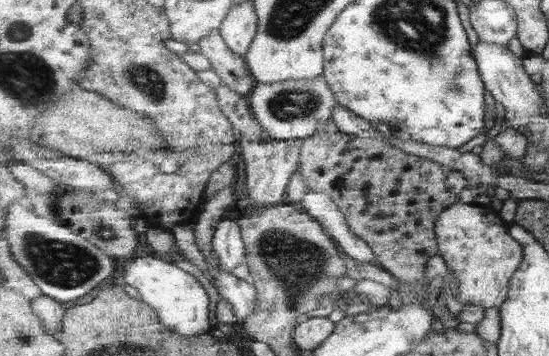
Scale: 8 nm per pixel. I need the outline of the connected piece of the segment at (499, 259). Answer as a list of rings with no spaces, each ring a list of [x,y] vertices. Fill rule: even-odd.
[[[480,199],[476,203],[457,202],[451,208],[447,208],[438,220],[437,236],[440,246],[440,254],[447,262],[447,266],[455,274],[453,279],[457,282],[456,292],[454,293],[463,305],[475,305],[483,307],[485,310],[501,309],[509,298],[511,292],[511,280],[513,280],[521,264],[525,262],[525,247],[521,241],[511,235],[510,227],[505,224],[505,219],[501,212],[495,209],[482,208]]]

